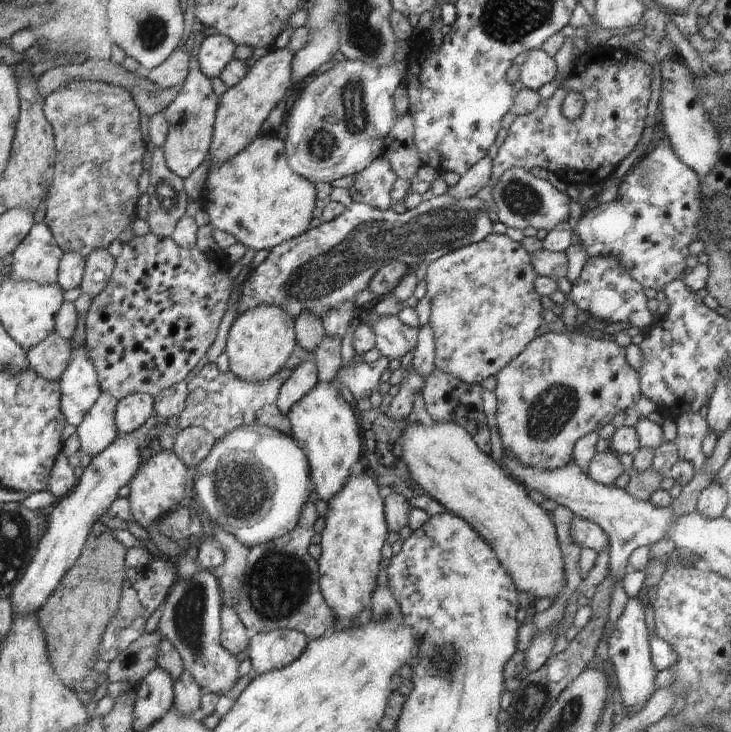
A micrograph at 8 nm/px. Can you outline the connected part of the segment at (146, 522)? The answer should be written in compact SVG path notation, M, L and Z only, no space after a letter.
M161 450L156 455L152 455L146 464L136 471L129 482L131 487L127 497L133 519L147 530L147 534L148 528L154 522L158 522L163 516L173 516L172 508L176 508L182 502L186 481L190 475L190 468L172 450Z

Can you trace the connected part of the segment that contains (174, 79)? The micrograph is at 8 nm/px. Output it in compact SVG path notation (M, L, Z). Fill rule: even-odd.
M179 46L160 66L145 71L144 75L155 85L170 89L180 87L189 73L189 54Z

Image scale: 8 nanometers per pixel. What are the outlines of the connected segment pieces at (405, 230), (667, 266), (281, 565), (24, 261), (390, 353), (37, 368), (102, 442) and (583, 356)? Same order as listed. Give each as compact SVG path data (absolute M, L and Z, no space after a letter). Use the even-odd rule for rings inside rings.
M448 193L433 196L430 201L422 201L415 209L400 214L354 203L346 207L338 218L323 221L318 227L308 229L300 236L269 250L266 259L242 282L237 316L258 305L270 305L284 310L294 320L304 312L322 318L324 313L341 304L355 304L356 294L369 288L370 281L383 266L391 262L403 262L410 268L417 268L422 262L431 263L449 252L486 238L492 233L493 222L488 217L489 211L482 210L484 205L484 201L478 197L455 199Z
M664 138L652 150L639 157L622 178L617 199L600 203L596 208L586 209L577 222L577 235L589 256L608 255L615 258L627 273L640 283L644 290L664 290L680 274L687 272L686 257L690 255L689 244L699 238L701 215L700 177L678 158L669 140Z
M308 500L294 530L276 540L249 548L241 599L234 610L250 632L266 634L288 629L300 631L310 641L315 641L336 626L336 618L321 593L318 561L308 553L316 520L315 502Z
M43 222L33 224L26 238L12 253L11 273L8 276L15 281L54 284L64 255L50 229Z
M396 315L373 317L370 324L375 334L375 347L389 361L415 350L419 329L406 326Z
M57 332L52 333L25 352L30 368L47 381L58 383L70 360L70 343L70 339L60 337Z
M102 393L95 405L86 413L84 420L77 426L81 449L93 458L108 448L119 435L115 425L117 400L108 393Z
M549 331L543 335L536 337L530 344L512 361L509 362L496 375L496 388L494 390L494 398L497 398L497 412L496 412L496 428L500 440L502 441L503 452L509 457L520 461L524 466L529 466L533 469L551 471L565 467L573 461L572 452L574 452L574 444L579 438L590 432L596 432L603 426L606 426L619 412L624 412L628 408L636 406L640 396L642 396L639 376L637 370L634 370L626 360L626 351L624 347L619 346L615 341L606 341L600 338L600 335L586 334L584 332L577 332L573 334L557 334Z

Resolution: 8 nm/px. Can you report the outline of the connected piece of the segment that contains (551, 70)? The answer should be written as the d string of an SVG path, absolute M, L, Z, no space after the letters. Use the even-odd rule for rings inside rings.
M540 49L534 50L520 68L520 81L527 89L538 91L544 84L555 80L555 60Z

